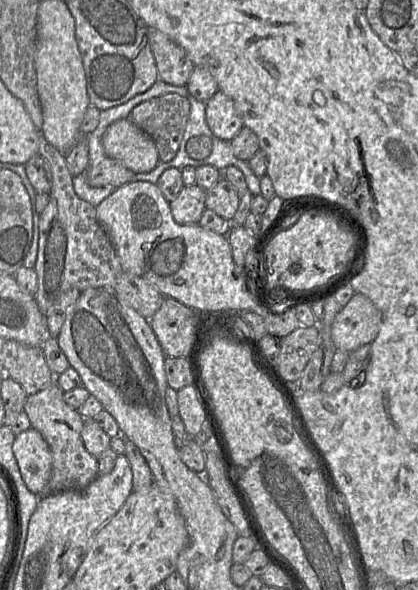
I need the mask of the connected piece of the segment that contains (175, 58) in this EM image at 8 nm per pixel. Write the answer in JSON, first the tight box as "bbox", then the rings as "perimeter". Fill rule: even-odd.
{"bbox":[147,27,195,86],"perimeter":[[[148,27],[147,33],[158,78],[174,86],[186,86],[195,65],[185,50],[156,28]]]}

